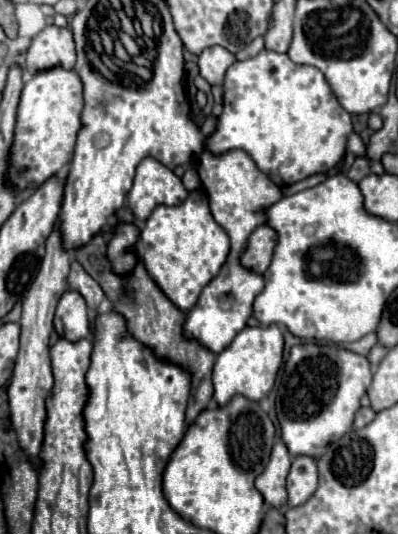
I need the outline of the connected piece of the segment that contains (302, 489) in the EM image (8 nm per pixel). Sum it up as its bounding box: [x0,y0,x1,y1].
[287,455,317,507]

